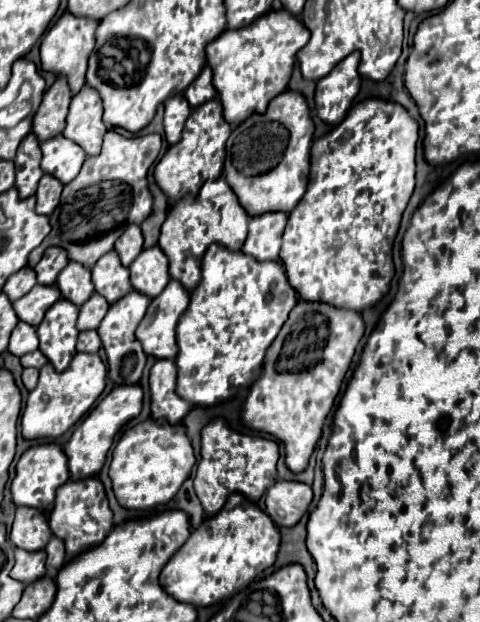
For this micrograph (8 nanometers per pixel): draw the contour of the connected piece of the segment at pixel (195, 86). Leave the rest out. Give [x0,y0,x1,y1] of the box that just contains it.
[185,65,215,107]

